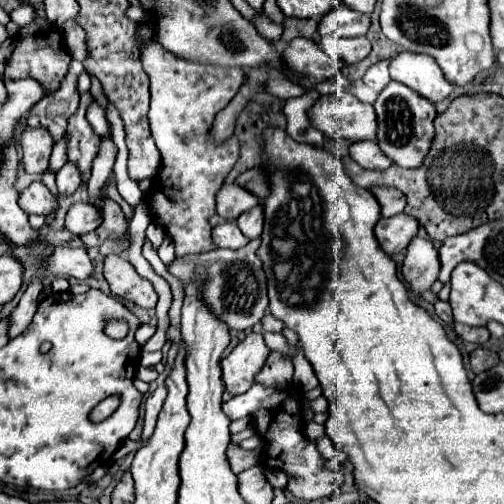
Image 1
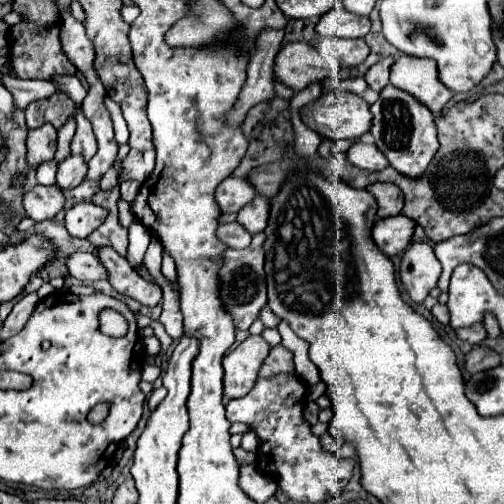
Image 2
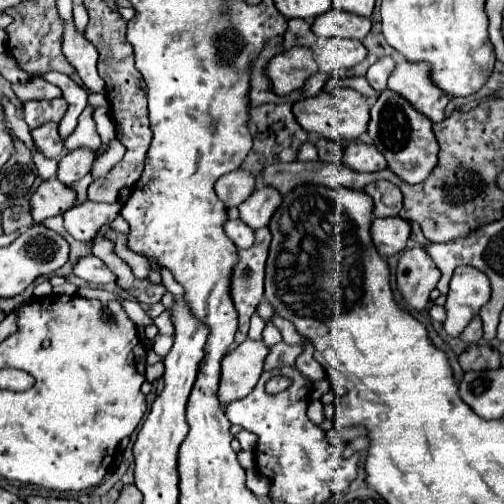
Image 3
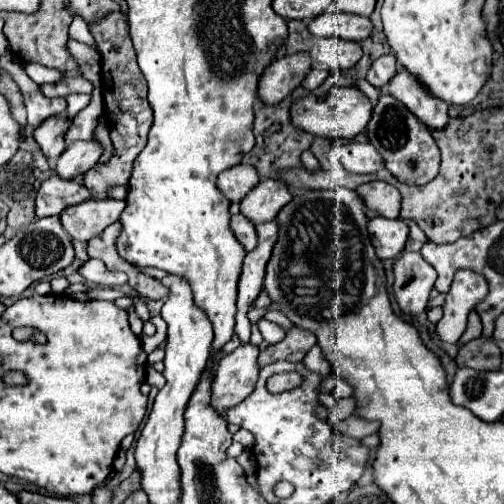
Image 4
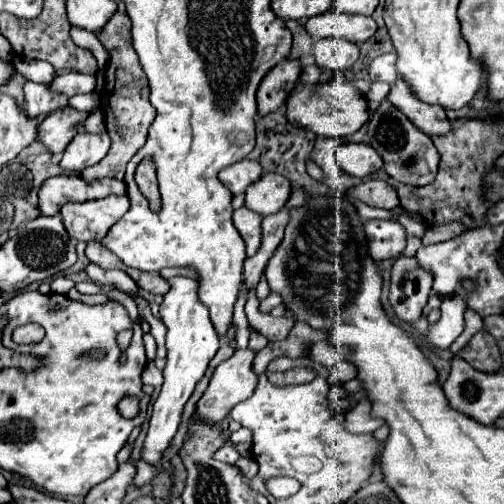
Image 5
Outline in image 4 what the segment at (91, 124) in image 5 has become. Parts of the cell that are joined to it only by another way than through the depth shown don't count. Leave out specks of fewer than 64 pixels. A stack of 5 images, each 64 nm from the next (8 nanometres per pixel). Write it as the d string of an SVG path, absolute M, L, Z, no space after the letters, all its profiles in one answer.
M100 116L98 118L98 126L95 130L95 136L96 138L102 143L104 152L101 156L98 164L107 162L113 153L113 145L110 139L110 130L109 128L104 124L103 118Z

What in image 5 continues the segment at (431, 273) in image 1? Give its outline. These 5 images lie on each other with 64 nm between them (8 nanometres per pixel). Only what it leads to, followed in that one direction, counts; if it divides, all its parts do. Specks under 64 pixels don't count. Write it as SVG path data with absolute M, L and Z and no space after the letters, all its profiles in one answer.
M402 256L394 262L390 304L400 320L414 322L420 318L430 288L432 288L432 274L424 270L414 256L412 258Z

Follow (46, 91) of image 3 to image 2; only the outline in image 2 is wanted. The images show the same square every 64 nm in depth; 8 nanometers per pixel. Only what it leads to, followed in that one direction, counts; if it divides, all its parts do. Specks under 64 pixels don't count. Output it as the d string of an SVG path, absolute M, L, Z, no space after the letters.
M2 76L2 84L12 94L16 110L26 110L28 104L48 98L56 90L56 86L48 80L22 80L14 76Z

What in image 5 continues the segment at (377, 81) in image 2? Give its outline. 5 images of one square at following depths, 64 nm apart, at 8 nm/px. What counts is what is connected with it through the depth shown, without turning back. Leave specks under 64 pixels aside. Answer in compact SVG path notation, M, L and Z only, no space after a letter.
M388 52L388 54L382 54L372 60L372 64L370 64L370 80L372 82L394 84L396 78L398 78L396 52Z

